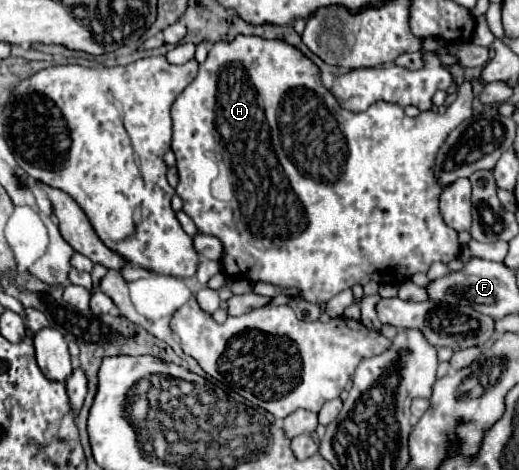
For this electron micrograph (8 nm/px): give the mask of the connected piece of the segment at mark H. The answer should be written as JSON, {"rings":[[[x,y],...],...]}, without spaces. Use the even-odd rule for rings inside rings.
{"rings":[[[239,35],[233,43],[215,43],[205,59],[205,63],[199,65],[197,77],[185,87],[185,91],[175,99],[171,107],[173,117],[173,153],[177,157],[177,169],[179,169],[179,185],[177,195],[183,199],[183,211],[193,219],[199,233],[213,235],[221,239],[223,243],[223,255],[219,259],[223,273],[229,279],[245,279],[249,283],[271,283],[275,287],[295,287],[299,291],[297,297],[315,303],[323,307],[331,297],[337,293],[351,289],[353,285],[367,285],[371,279],[377,279],[383,283],[401,283],[415,273],[427,273],[433,261],[451,263],[461,253],[461,245],[457,241],[457,231],[445,225],[441,213],[439,213],[439,195],[441,187],[433,183],[433,159],[443,145],[445,137],[465,119],[471,117],[471,85],[463,83],[459,87],[459,95],[453,101],[453,105],[441,115],[423,111],[419,117],[407,117],[401,107],[393,103],[373,103],[367,111],[353,113],[343,109],[333,93],[323,87],[319,69],[313,61],[301,55],[295,47],[287,45],[285,41],[267,41],[257,39],[255,35],[243,37]],[[223,161],[231,175],[221,177],[219,175],[219,163]]]}

